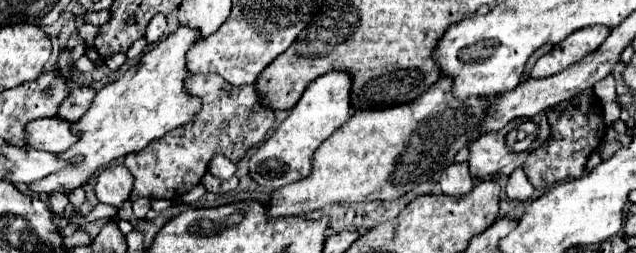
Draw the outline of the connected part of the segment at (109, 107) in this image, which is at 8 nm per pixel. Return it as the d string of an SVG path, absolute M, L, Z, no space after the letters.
M178 27L176 33L156 43L154 49L148 49L148 53L142 55L140 63L136 67L130 67L116 83L102 87L94 97L90 109L72 125L72 131L80 135L78 141L74 143L74 147L58 155L58 159L72 159L76 155L82 155L84 161L72 163L70 167L52 173L38 183L30 183L28 189L38 195L50 195L54 191L68 195L76 187L82 187L98 169L106 167L118 157L142 151L148 143L194 119L200 109L200 99L190 97L184 91L184 79L188 77L186 53L196 43L196 39L198 31L190 27Z

